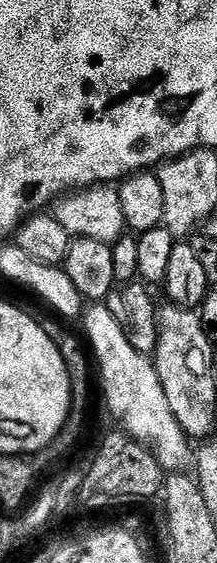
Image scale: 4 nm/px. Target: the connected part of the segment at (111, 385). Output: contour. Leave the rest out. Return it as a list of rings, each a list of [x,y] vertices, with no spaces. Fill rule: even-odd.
[[[106,304],[88,305],[82,315],[82,322],[87,329],[86,341],[90,353],[97,363],[98,381],[99,378],[103,381],[103,398],[112,416],[123,425],[120,427],[126,433],[155,454],[155,459],[163,465],[164,471],[186,471],[187,465],[193,462],[193,446],[181,424],[177,424],[177,416],[173,416],[169,400],[165,400],[165,388],[161,388],[154,361],[129,344],[125,332],[121,332],[121,324],[113,320],[113,312],[109,312]]]

